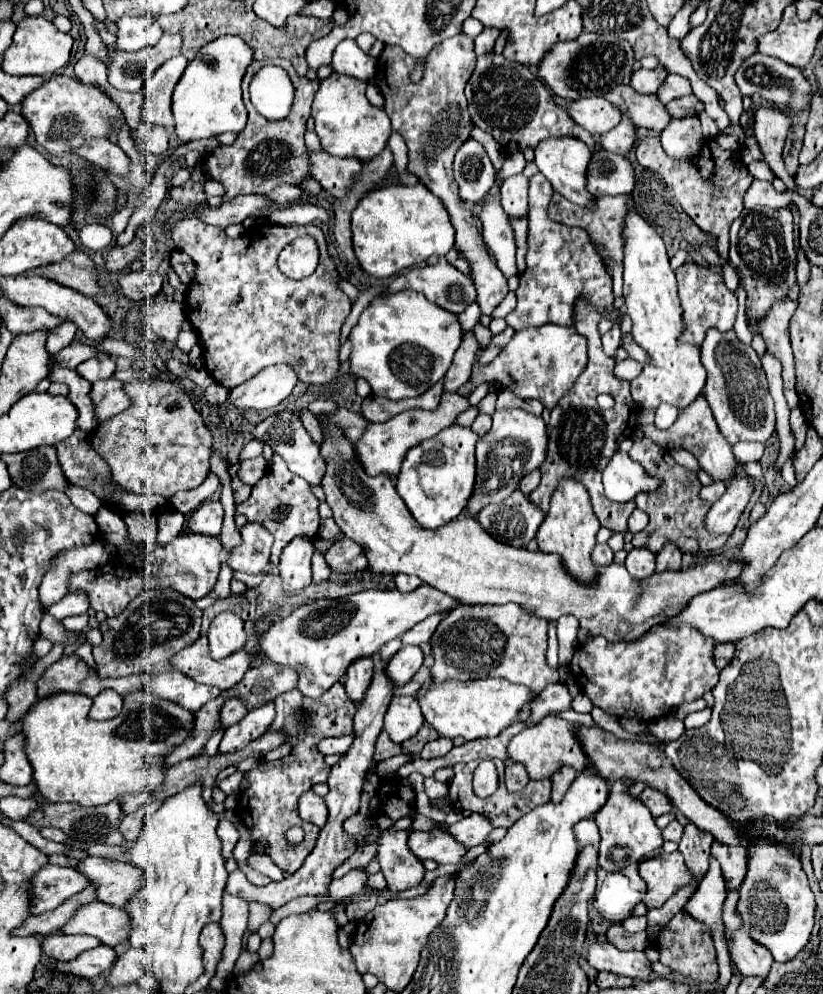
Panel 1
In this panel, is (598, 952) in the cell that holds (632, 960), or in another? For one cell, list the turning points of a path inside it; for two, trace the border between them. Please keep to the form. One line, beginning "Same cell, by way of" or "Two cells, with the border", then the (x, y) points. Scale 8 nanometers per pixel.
Same cell, by way of (615, 957)

